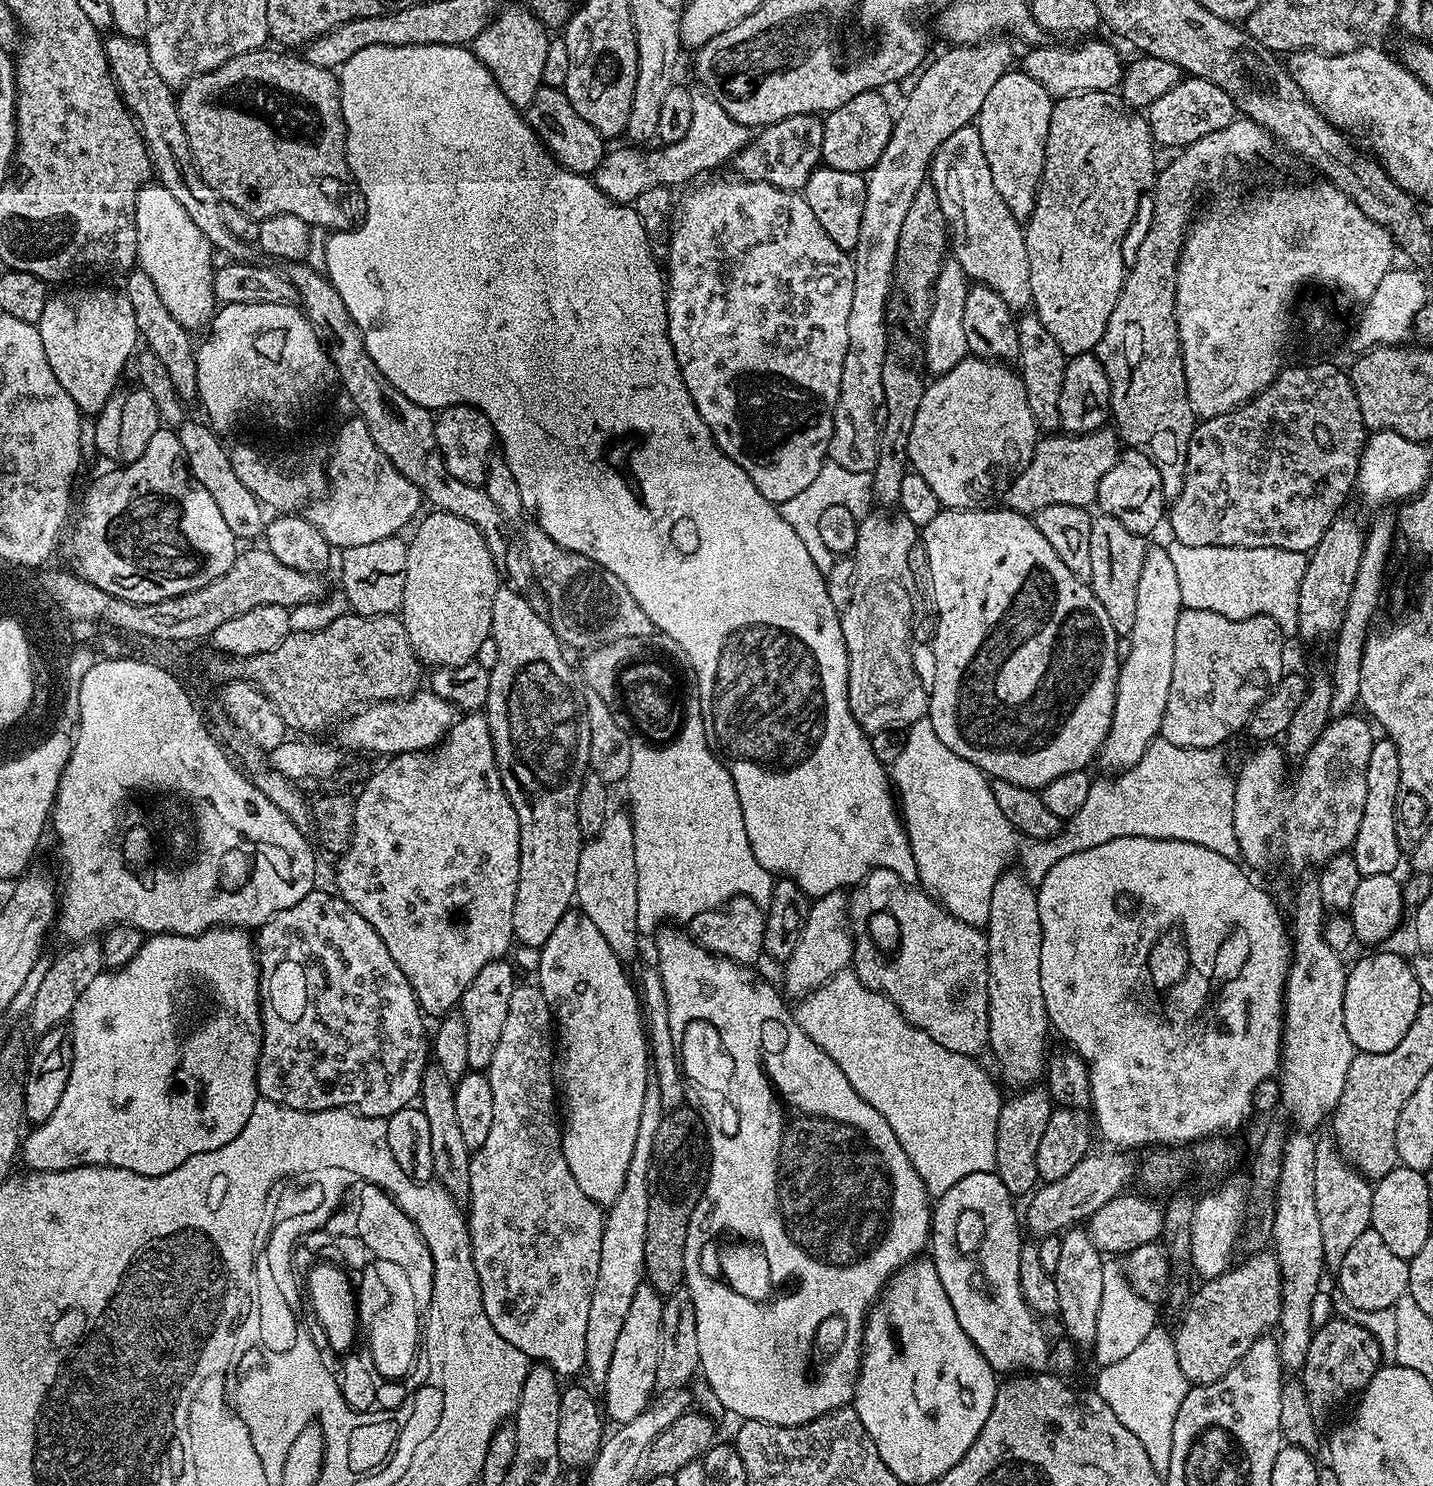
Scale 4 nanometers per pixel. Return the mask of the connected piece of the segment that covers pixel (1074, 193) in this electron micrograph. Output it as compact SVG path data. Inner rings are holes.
M1115 91L1110 92L1079 92L1076 96L1059 97L1052 105L1050 130L1046 134L1046 158L1044 159L1044 173L1040 179L1040 188L1036 192L1036 205L1032 215L1027 217L1024 237L1026 238L1026 254L1030 254L1030 290L1032 291L1031 307L1034 315L1040 319L1042 326L1050 330L1054 342L1062 346L1065 357L1082 356L1091 353L1096 343L1102 338L1106 330L1106 322L1110 322L1110 314L1114 314L1114 306L1122 294L1122 286L1126 275L1126 260L1124 264L1124 239L1140 212L1140 203L1145 203L1151 193L1158 171L1156 156L1152 153L1154 141L1152 131L1148 129L1147 119L1137 109L1132 108L1124 97Z

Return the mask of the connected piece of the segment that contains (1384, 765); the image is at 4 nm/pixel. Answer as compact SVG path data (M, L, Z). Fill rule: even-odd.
M1376 738L1370 750L1370 766L1366 766L1366 807L1362 809L1362 823L1350 849L1361 876L1393 875L1400 864L1402 849L1396 829L1396 807L1400 789L1398 746L1387 738Z

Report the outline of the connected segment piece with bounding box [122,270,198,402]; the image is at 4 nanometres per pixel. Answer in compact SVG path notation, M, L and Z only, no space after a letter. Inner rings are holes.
M133 270L128 273L123 284L123 294L126 298L130 298L130 306L134 306L136 331L142 337L143 343L145 340L146 348L162 361L162 366L166 366L166 370L170 373L170 382L174 382L174 390L178 390L178 398L185 402L195 401L198 397L198 370L196 369L196 348L194 340L192 344L191 338L188 337L191 336L189 329L182 327L174 318L174 314L170 314L170 310L166 310L162 298L158 295L157 288L154 287L154 281L150 279L150 274Z

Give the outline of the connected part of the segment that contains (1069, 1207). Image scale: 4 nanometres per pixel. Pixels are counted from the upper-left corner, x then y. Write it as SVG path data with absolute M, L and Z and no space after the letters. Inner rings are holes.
M1122 1152L1114 1154L1095 1154L1086 1155L1081 1162L1076 1164L1068 1176L1043 1183L1037 1187L1029 1197L1026 1208L1026 1218L1024 1217L1025 1227L1036 1236L1043 1238L1053 1236L1065 1231L1071 1226L1077 1225L1087 1220L1097 1210L1101 1209L1106 1202L1110 1202L1114 1197L1121 1195L1129 1182L1131 1176L1136 1172L1135 1163L1126 1157Z

